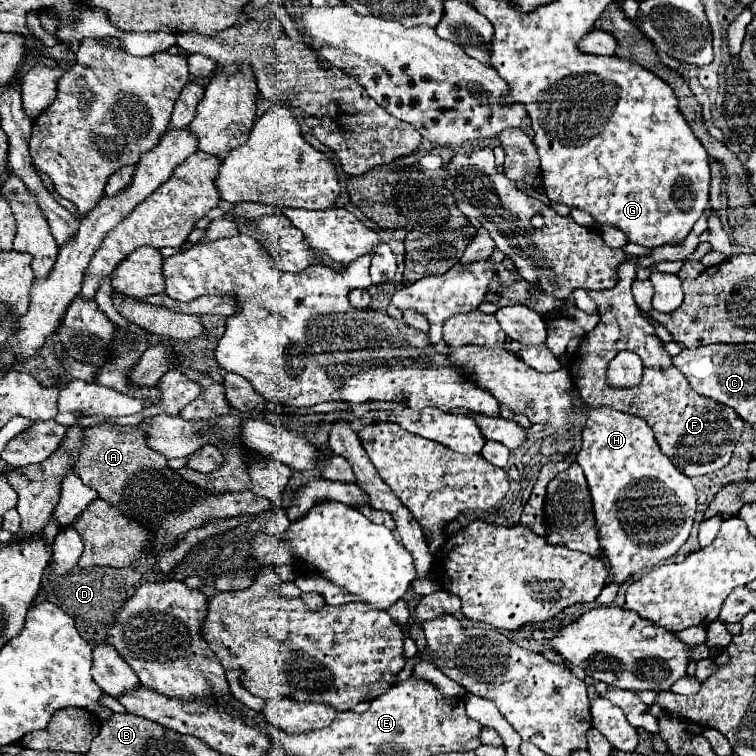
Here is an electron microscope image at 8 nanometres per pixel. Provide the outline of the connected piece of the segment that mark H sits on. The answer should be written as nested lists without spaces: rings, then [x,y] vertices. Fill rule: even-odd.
[[[586,409],[588,421],[582,429],[582,449],[578,451],[576,463],[584,469],[588,489],[592,495],[594,519],[598,529],[598,541],[602,555],[608,559],[610,583],[598,595],[598,603],[608,605],[614,601],[622,583],[634,573],[650,573],[660,561],[670,559],[688,539],[696,515],[696,491],[690,479],[680,473],[674,463],[660,451],[648,423],[636,415],[626,415],[614,409]]]

